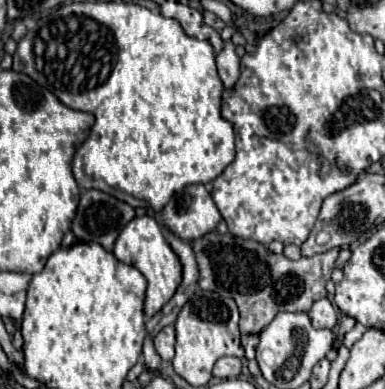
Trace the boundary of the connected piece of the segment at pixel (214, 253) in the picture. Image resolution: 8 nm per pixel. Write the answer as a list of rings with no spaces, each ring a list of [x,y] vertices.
[[[216,231],[192,241],[192,245],[200,267],[198,285],[206,291],[230,295],[236,301],[242,333],[260,333],[278,311],[310,311],[314,301],[326,297],[326,281],[330,279],[340,251],[336,247],[314,257],[300,257],[298,261],[292,261],[268,251],[268,247],[254,243],[252,239],[240,239],[230,233],[218,235]]]

